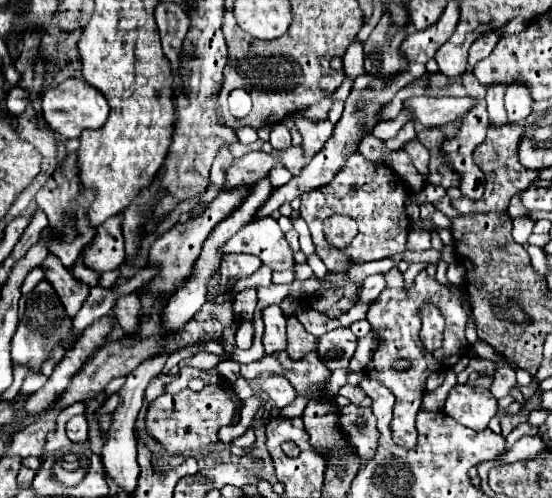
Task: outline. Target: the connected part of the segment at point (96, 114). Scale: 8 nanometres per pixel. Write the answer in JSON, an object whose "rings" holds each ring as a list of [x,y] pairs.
{"rings":[[[66,79],[54,89],[48,89],[42,95],[42,117],[50,125],[50,129],[66,139],[76,139],[84,129],[100,129],[104,125],[106,117],[110,113],[110,107],[104,99],[104,95],[88,85],[84,79]]]}

